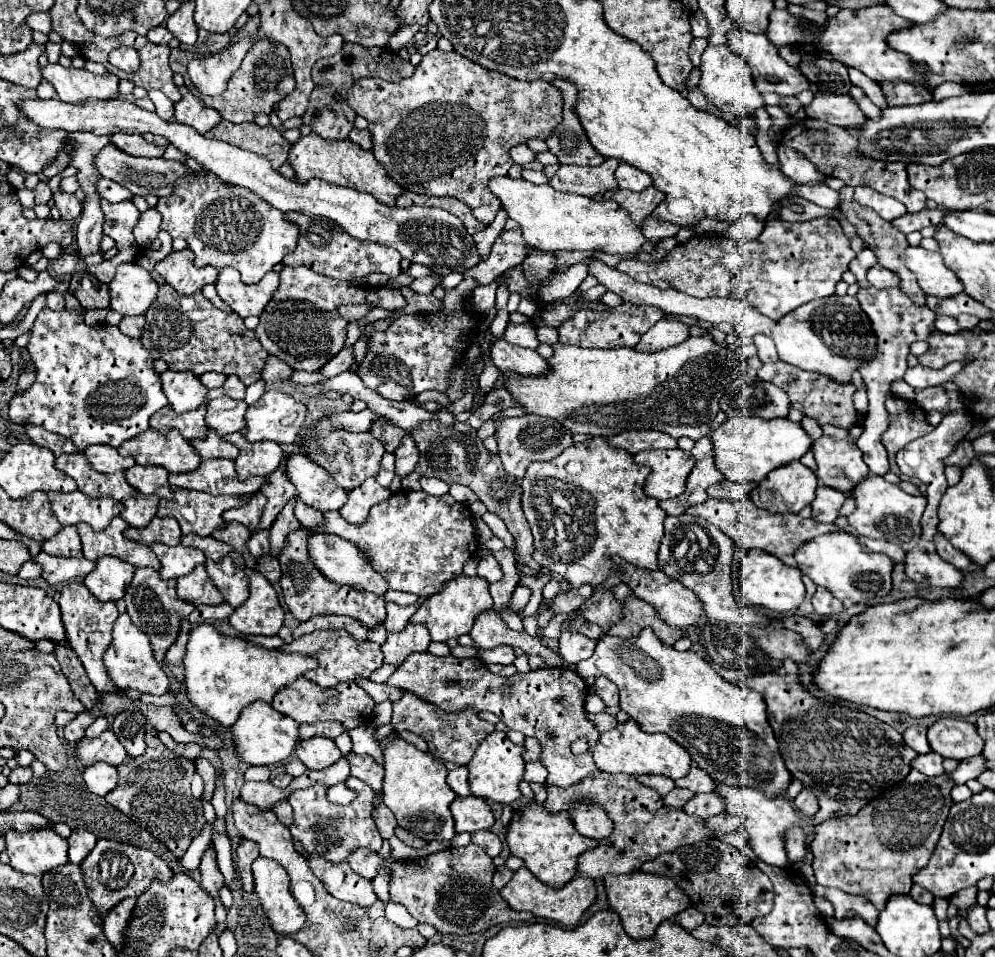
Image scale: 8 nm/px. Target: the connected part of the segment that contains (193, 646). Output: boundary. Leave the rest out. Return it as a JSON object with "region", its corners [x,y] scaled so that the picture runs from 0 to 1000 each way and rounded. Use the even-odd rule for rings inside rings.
{"region":[[[200,651],[192,661],[190,661],[190,672],[188,672],[188,682],[184,687],[186,693],[186,720],[190,724],[190,730],[204,743],[208,743],[210,749],[214,749],[220,758],[230,760],[240,751],[240,745],[254,732],[274,732],[276,724],[286,718],[288,714],[296,712],[298,705],[305,705],[311,699],[321,697],[321,691],[305,684],[305,682],[284,682],[278,678],[266,678],[262,674],[252,672],[246,666],[230,666],[220,661],[214,651]]]}

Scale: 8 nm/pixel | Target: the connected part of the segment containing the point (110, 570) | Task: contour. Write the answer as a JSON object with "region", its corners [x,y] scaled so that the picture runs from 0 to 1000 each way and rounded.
{"region":[[[99,582],[97,592],[85,603],[83,611],[99,628],[118,628],[126,622],[136,592],[116,582]]]}

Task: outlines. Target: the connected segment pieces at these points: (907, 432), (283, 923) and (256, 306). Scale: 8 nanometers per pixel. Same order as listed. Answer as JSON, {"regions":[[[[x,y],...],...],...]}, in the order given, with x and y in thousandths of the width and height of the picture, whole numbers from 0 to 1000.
{"regions":[[[[895,413],[895,415],[891,417],[891,429],[893,429],[893,438],[895,438],[895,442],[893,442],[893,448],[887,452],[887,459],[885,459],[885,461],[887,461],[887,465],[889,465],[891,473],[893,473],[895,492],[897,492],[902,498],[912,501],[912,498],[908,498],[908,494],[904,492],[904,488],[902,488],[902,484],[899,484],[899,475],[902,475],[902,471],[904,471],[904,469],[908,469],[908,467],[910,467],[912,463],[916,463],[918,459],[928,457],[930,452],[938,450],[938,444],[934,444],[934,442],[932,442],[928,427],[926,427],[920,419],[910,419],[910,417],[904,417],[904,415]]],[[[258,896],[254,900],[256,933],[262,939],[262,946],[270,958],[272,969],[280,977],[296,975],[307,964],[305,950],[298,950],[298,941],[290,931],[288,910],[268,896]]],[[[224,281],[220,285],[220,292],[216,296],[220,310],[240,329],[240,331],[250,331],[250,329],[262,329],[266,319],[272,315],[280,300],[280,287],[276,283],[268,285],[260,296],[256,298],[246,298],[240,292],[240,283],[236,281]]]]}

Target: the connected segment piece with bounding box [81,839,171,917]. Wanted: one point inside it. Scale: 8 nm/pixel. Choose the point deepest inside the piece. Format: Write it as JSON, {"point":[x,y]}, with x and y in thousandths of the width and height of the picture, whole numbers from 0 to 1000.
{"point":[113,910]}

